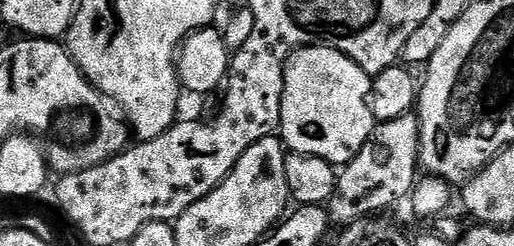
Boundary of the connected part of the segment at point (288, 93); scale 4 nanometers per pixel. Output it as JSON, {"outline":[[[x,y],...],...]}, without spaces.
{"outline":[[[310,44],[307,48],[298,48],[289,53],[285,64],[283,82],[283,106],[281,107],[280,139],[289,152],[311,154],[331,162],[335,166],[344,166],[359,154],[359,150],[372,134],[375,121],[369,105],[371,77],[347,54],[335,46]]]}

